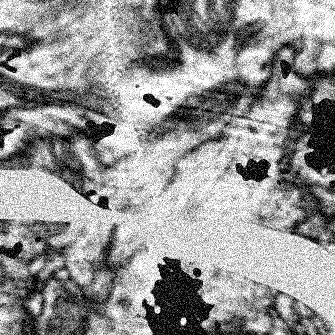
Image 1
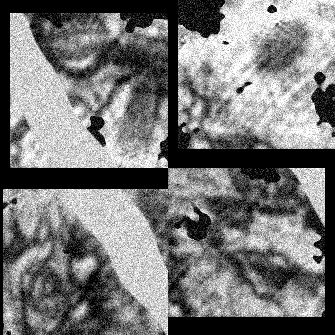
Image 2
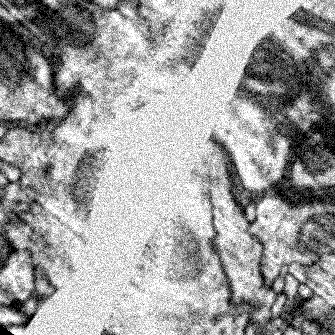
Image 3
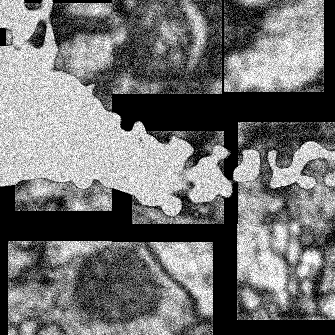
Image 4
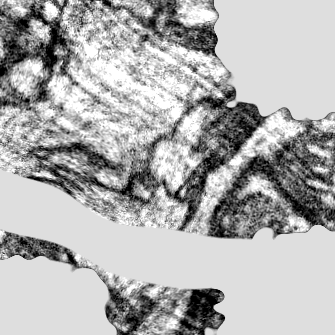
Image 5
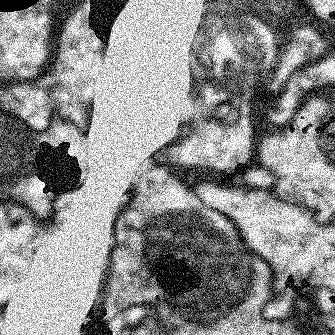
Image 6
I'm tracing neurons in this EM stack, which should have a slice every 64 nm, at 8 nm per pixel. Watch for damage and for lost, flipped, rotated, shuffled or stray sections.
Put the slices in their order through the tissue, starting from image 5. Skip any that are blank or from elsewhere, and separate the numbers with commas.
5, 1, 2, 3, 4, 6

